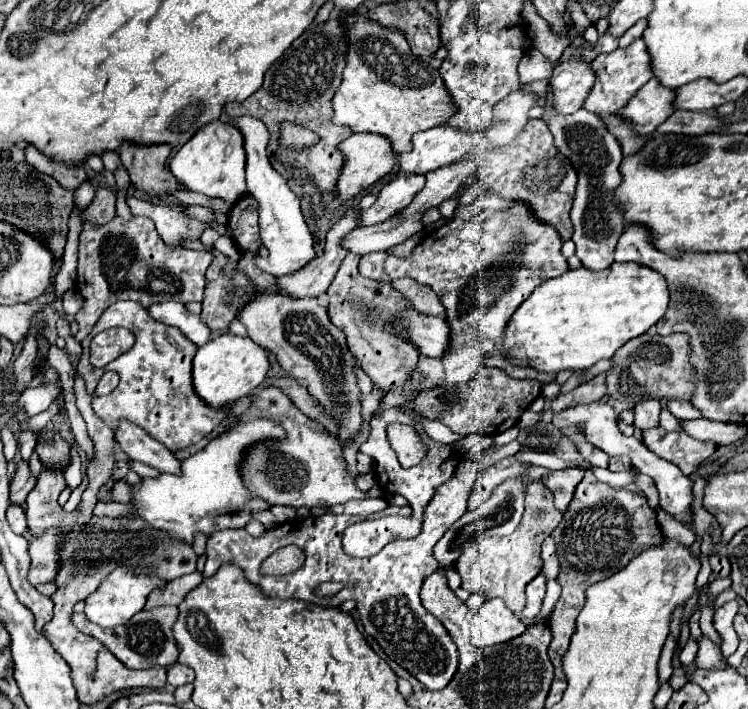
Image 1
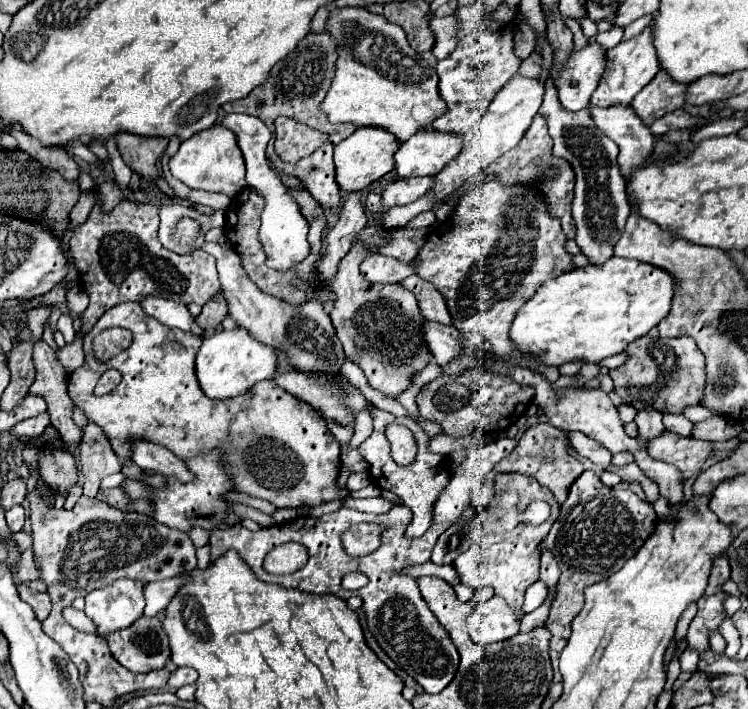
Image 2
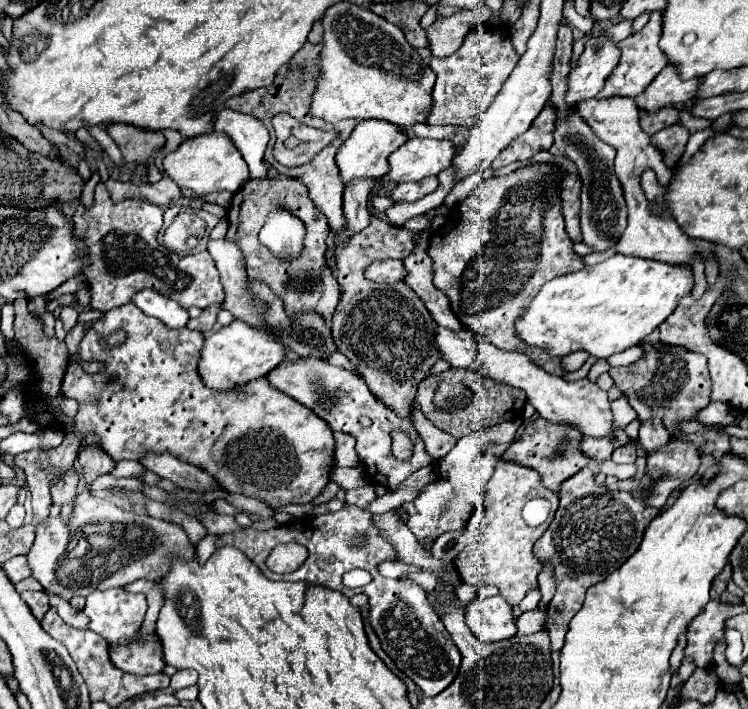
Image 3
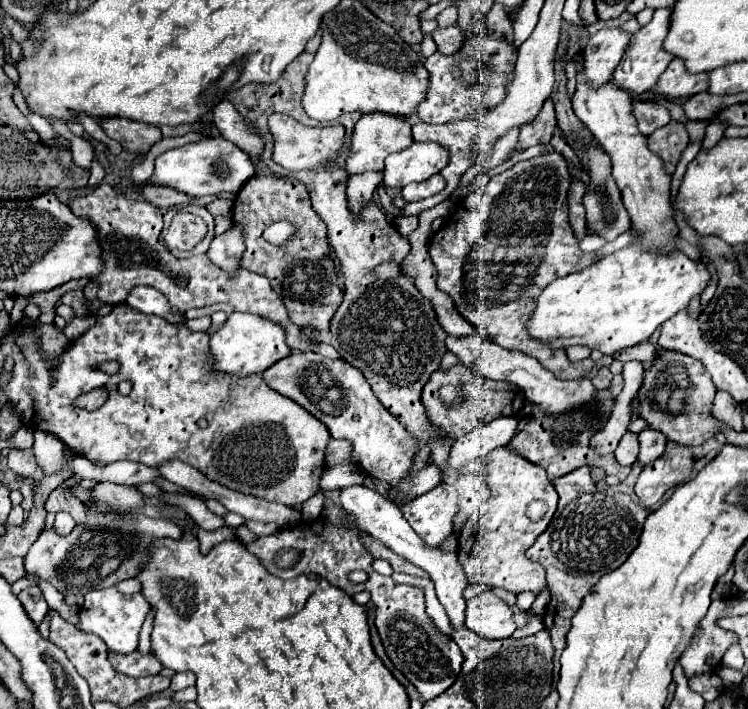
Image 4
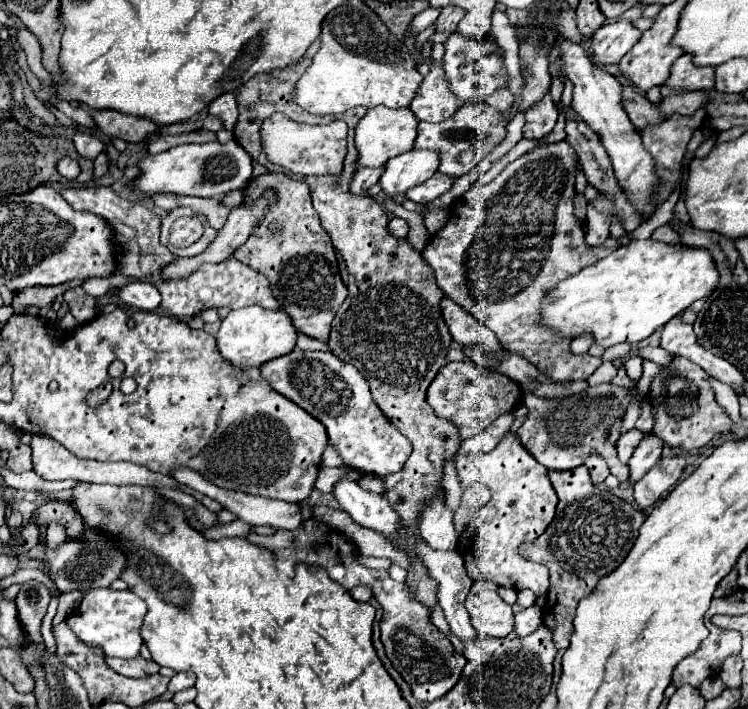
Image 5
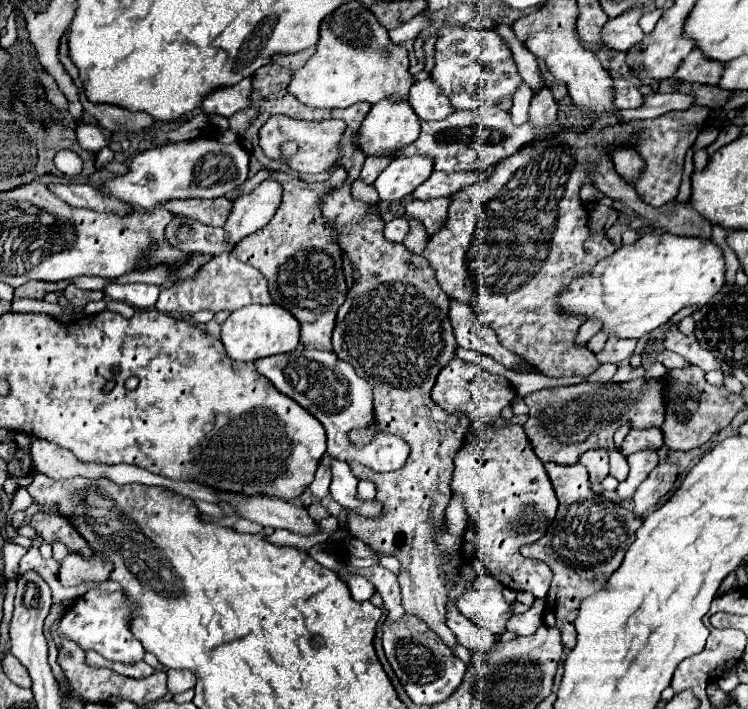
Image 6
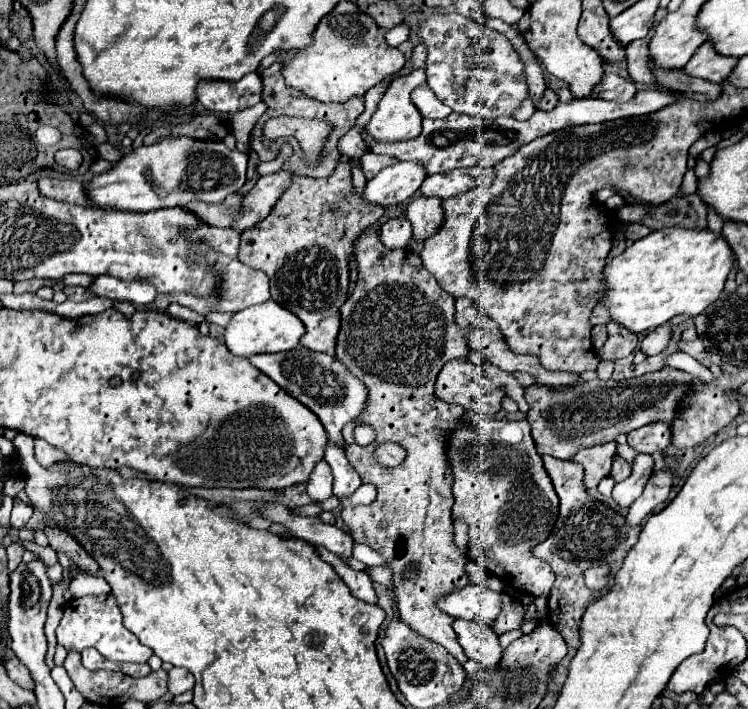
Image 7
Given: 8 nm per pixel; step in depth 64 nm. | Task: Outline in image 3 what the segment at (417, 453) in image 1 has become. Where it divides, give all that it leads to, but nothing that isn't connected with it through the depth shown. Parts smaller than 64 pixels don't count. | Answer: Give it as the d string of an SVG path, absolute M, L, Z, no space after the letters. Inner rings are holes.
M396 430L394 434L392 434L392 450L394 450L394 456L398 458L398 460L408 460L410 456L412 456L412 442L410 442L410 438L404 434L404 432L400 432L400 430Z

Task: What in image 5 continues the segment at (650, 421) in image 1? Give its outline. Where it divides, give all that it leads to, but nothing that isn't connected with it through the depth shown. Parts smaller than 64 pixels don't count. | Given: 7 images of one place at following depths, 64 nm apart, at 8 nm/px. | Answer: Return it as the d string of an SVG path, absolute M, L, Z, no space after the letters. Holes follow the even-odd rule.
M646 436L646 440L642 440L642 444L638 444L638 448L634 450L628 466L630 466L630 482L638 482L658 460L662 454L662 440L658 440L656 436Z

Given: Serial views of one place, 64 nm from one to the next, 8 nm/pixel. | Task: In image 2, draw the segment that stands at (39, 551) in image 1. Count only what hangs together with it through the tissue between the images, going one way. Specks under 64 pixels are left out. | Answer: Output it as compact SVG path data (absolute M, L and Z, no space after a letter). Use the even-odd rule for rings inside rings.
M26 550L18 564L16 564L16 570L14 570L14 576L16 580L24 582L24 580L36 580L38 578L38 570L34 568L34 558L32 558L32 550Z

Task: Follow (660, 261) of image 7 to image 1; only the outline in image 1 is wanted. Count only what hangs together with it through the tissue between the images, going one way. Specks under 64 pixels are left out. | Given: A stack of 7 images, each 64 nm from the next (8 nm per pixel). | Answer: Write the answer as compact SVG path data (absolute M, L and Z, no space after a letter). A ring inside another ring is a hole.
M614 262L612 266L600 272L594 272L590 268L568 270L566 274L540 284L530 294L530 298L518 306L518 310L506 326L504 350L516 366L530 364L542 372L560 372L564 368L584 370L594 366L598 360L612 358L614 352L628 340L648 332L648 328L664 316L668 300L670 292L664 276L642 264Z

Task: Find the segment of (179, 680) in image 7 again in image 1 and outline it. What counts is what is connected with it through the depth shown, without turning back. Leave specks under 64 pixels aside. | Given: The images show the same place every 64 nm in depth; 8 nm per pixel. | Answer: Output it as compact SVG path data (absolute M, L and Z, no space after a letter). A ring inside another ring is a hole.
M174 664L168 670L168 684L172 686L184 686L184 684L192 684L194 682L194 670L182 664Z

